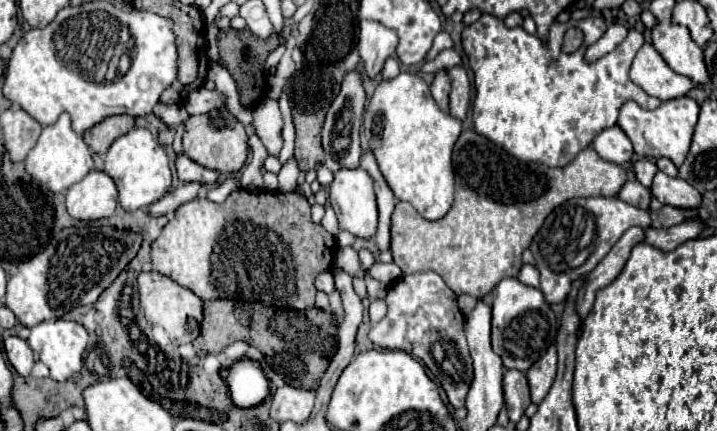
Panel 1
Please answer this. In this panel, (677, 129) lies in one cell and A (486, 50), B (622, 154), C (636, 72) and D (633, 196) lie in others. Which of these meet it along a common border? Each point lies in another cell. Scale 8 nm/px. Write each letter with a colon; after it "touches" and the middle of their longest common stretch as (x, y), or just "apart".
A: touches (637, 104)
B: touches (628, 139)
C: touches (674, 98)
D: apart

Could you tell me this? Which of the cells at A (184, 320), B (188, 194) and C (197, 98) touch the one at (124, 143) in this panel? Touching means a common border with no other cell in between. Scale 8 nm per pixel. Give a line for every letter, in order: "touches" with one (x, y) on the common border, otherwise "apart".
A: apart
B: touches (159, 199)
C: apart

